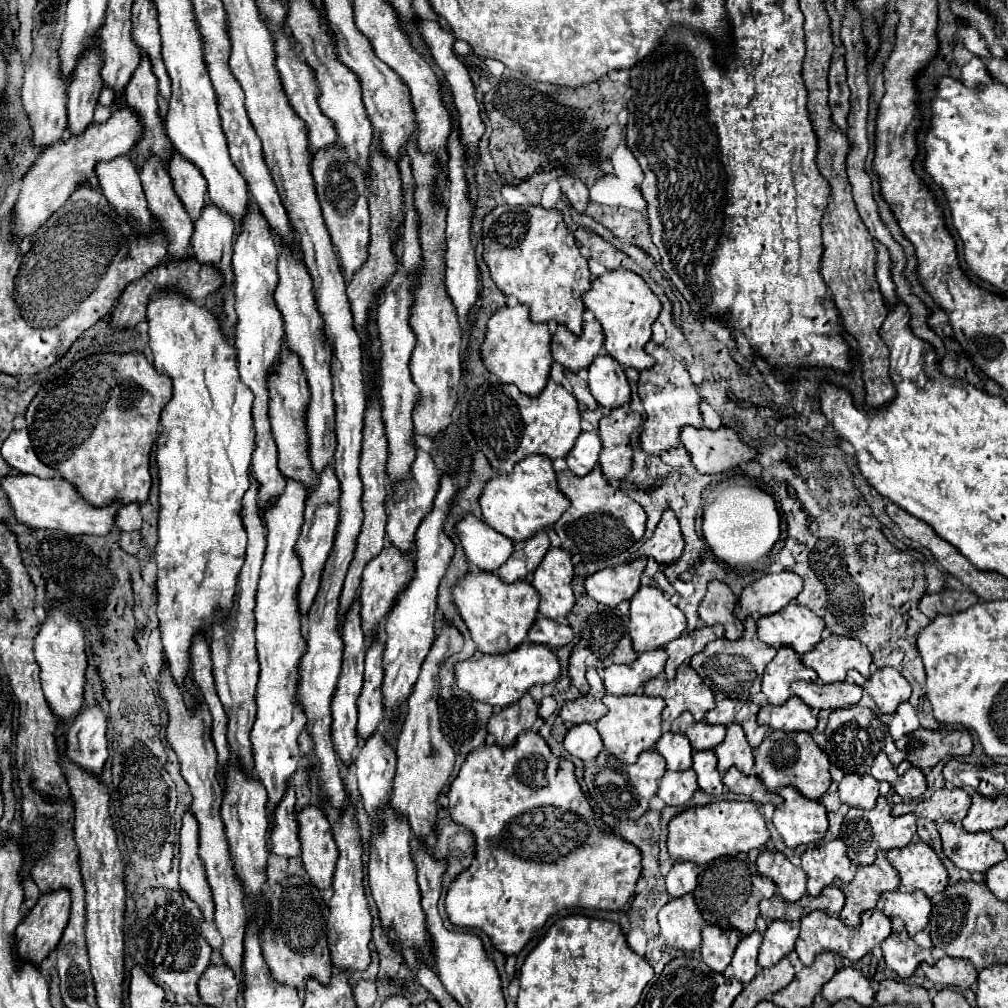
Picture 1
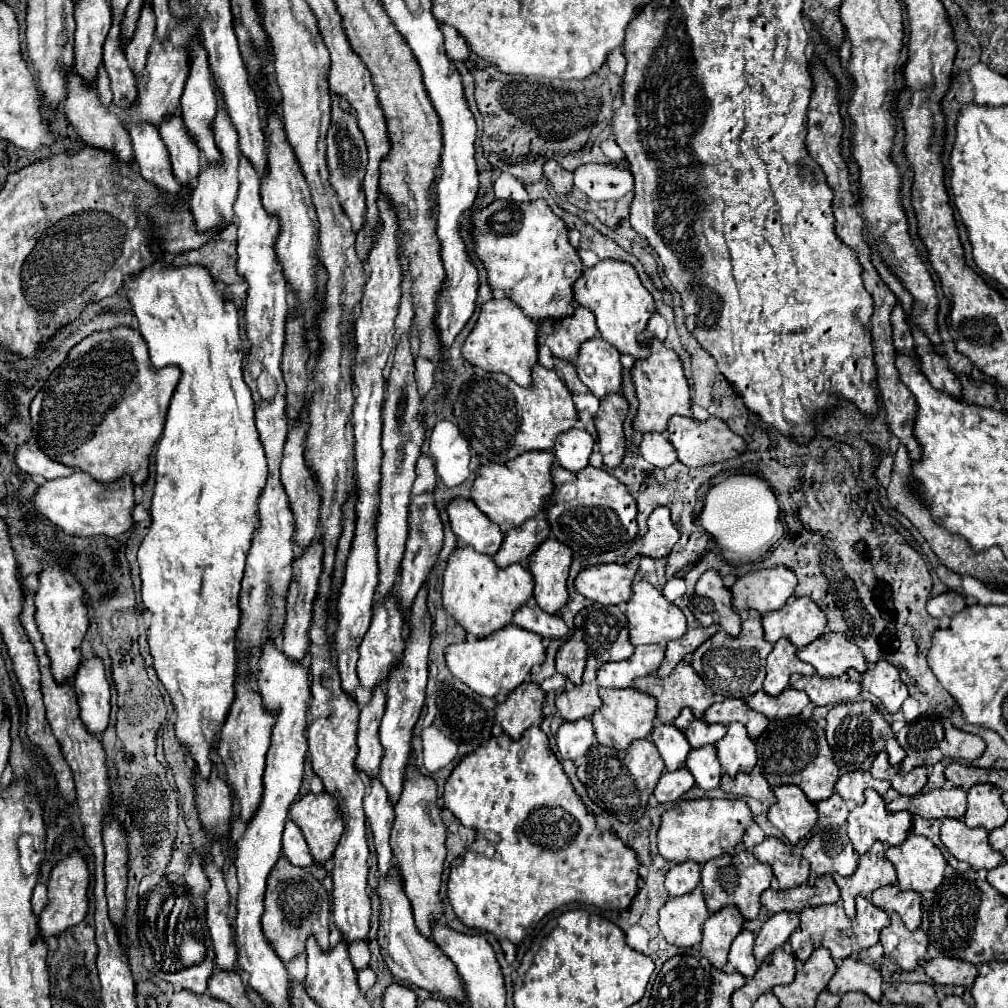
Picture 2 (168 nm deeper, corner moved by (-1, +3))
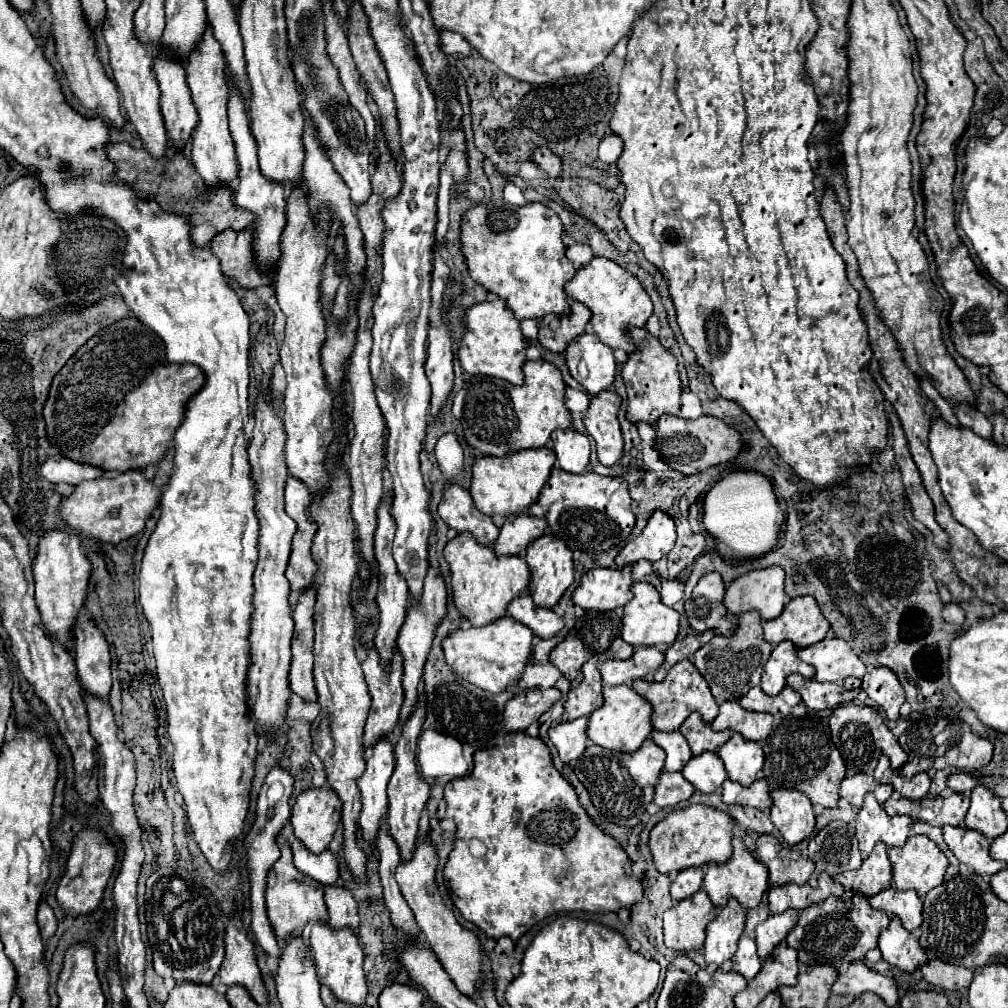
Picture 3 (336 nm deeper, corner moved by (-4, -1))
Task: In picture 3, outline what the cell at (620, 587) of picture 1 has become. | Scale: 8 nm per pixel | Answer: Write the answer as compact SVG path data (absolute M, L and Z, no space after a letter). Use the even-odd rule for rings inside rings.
M632 566L588 570L572 594L572 602L584 610L608 612L632 600Z

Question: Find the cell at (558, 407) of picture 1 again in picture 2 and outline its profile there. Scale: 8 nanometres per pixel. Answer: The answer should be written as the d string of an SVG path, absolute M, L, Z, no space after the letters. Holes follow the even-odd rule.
M533 366L533 384L523 388L505 374L479 374L461 386L453 414L471 448L489 462L509 462L529 450L551 450L555 438L577 422L571 392L555 370Z

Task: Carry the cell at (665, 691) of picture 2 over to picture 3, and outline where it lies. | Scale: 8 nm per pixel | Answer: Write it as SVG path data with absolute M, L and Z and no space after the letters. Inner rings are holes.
M682 660L678 664L674 664L670 668L670 674L664 678L664 682L648 682L648 680L636 680L632 684L632 688L646 698L652 708L654 708L654 716L652 716L652 726L654 730L664 730L664 732L672 732L678 730L680 724L692 714L692 712L700 712L704 722L712 722L718 714L718 704L714 700L714 696L710 694L710 686L706 684L704 676L696 670L696 666L690 660Z

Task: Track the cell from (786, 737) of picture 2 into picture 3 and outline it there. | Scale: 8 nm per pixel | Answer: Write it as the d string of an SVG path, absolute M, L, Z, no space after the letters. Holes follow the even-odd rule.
M808 712L798 718L794 714L782 718L772 728L772 734L760 742L764 750L764 768L762 778L768 782L770 790L774 788L796 788L804 792L814 806L836 808L838 804L838 786L844 780L846 768L840 752L828 734L828 716L824 712Z

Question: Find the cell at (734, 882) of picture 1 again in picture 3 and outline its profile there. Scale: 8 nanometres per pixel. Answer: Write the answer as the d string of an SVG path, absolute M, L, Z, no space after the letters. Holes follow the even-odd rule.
M734 842L734 854L728 862L708 864L708 870L704 876L704 890L710 896L712 904L718 908L724 908L728 898L736 898L744 910L754 910L760 904L762 896L766 894L768 886L770 886L768 868L764 864L756 862L756 856L742 842Z

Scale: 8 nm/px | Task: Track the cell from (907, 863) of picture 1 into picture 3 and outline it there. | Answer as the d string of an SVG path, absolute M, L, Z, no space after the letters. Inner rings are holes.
M910 836L904 848L888 848L898 890L916 890L924 898L934 886L942 884L948 858L926 836Z

